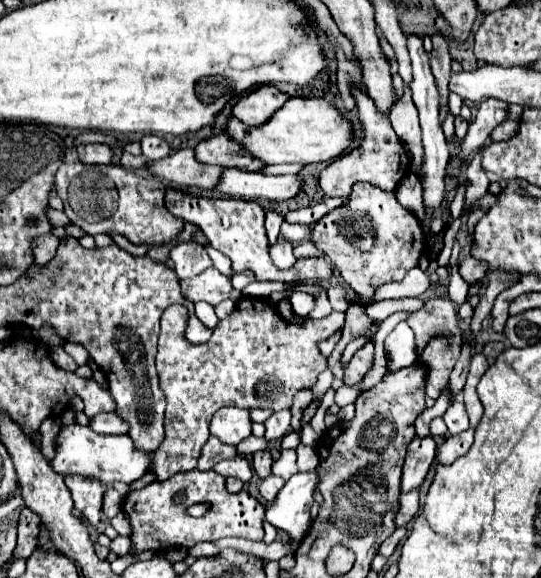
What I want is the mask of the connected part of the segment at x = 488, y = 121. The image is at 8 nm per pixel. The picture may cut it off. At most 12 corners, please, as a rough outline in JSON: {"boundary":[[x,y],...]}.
{"boundary":[[485,99],[477,117],[451,153],[447,177],[457,179],[463,163],[483,147],[507,119],[507,103]]}

